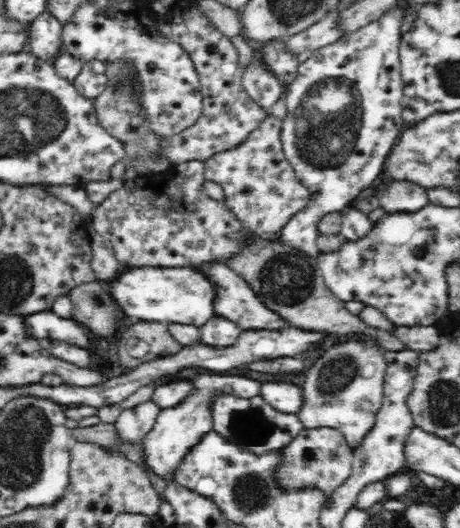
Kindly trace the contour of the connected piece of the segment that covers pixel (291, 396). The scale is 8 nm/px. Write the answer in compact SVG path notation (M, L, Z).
M266 382L261 384L261 390L264 400L280 412L297 416L302 408L302 388L296 382Z

